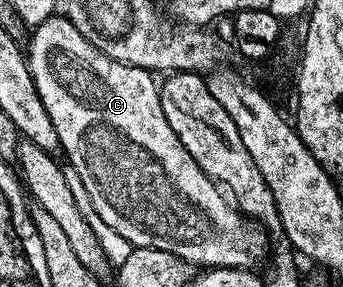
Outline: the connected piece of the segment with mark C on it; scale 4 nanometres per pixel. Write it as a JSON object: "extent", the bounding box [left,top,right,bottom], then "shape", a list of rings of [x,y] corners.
{"extent":[27,16,267,271],"shape":[[[54,16],[43,20],[32,31],[32,34],[33,39],[29,42],[29,50],[27,46],[27,61],[33,83],[43,100],[43,108],[47,108],[47,116],[51,116],[51,124],[55,124],[55,132],[61,141],[60,149],[65,150],[66,156],[69,157],[69,162],[73,165],[71,167],[72,173],[77,174],[79,180],[83,180],[83,188],[87,188],[89,206],[98,213],[99,221],[123,236],[133,248],[159,249],[163,252],[173,253],[175,258],[181,258],[197,268],[248,271],[264,254],[266,257],[267,235],[264,229],[256,222],[246,218],[237,209],[236,205],[223,193],[222,187],[211,181],[203,172],[203,168],[199,168],[199,164],[195,164],[195,160],[191,160],[191,152],[187,152],[187,148],[183,148],[179,136],[175,136],[175,132],[171,132],[171,124],[167,124],[167,116],[163,116],[158,79],[153,79],[156,77],[150,71],[111,60],[106,54],[96,50],[83,36],[83,32],[79,32],[79,28],[75,28],[75,24],[71,24],[71,20],[64,16]]]}

